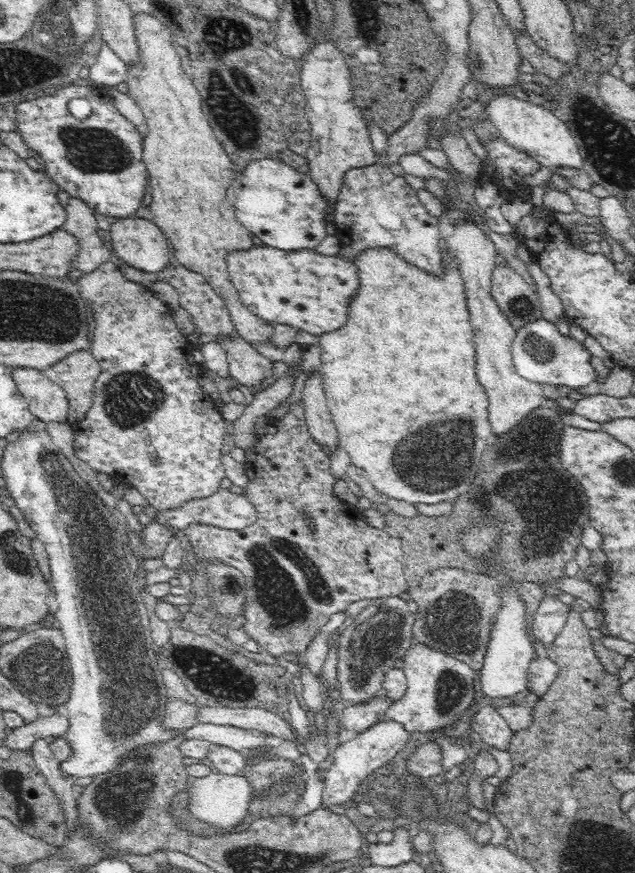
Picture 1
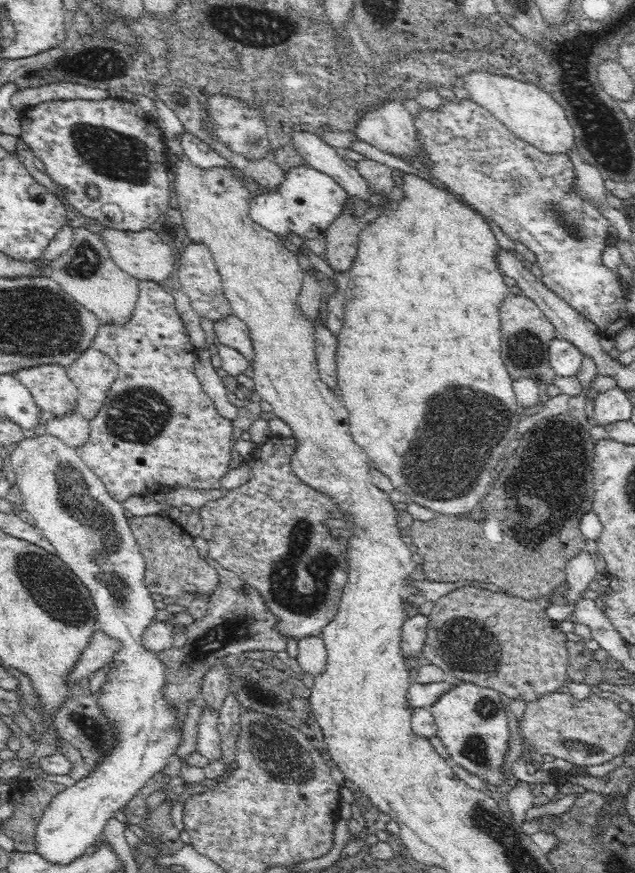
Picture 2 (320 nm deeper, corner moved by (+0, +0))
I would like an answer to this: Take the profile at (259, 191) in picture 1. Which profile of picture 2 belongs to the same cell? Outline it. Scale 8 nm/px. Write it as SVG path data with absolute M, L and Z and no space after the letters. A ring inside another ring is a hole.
M304 164L287 172L274 194L252 198L249 207L251 220L274 235L288 236L294 232L298 236L316 238L343 213L344 203L351 201L344 187L331 176Z

